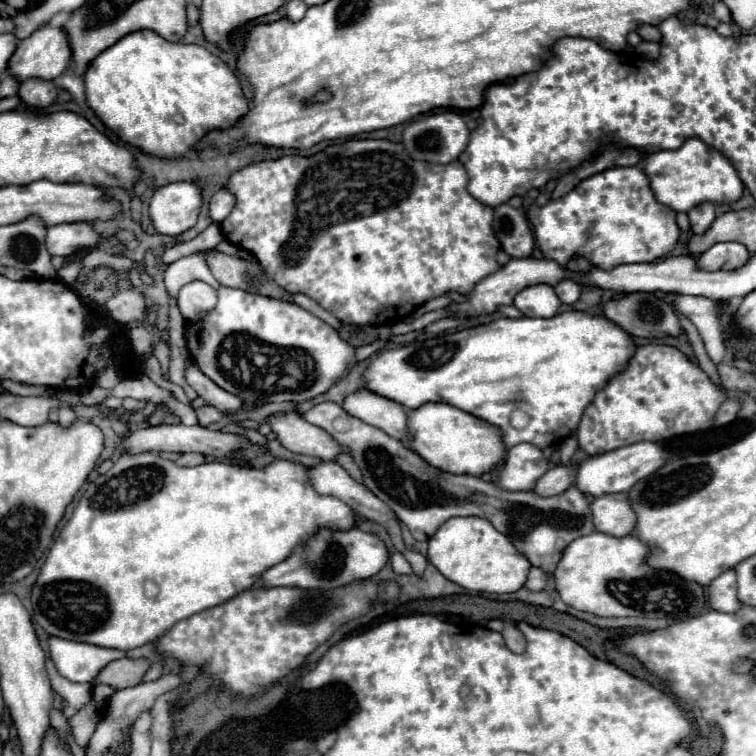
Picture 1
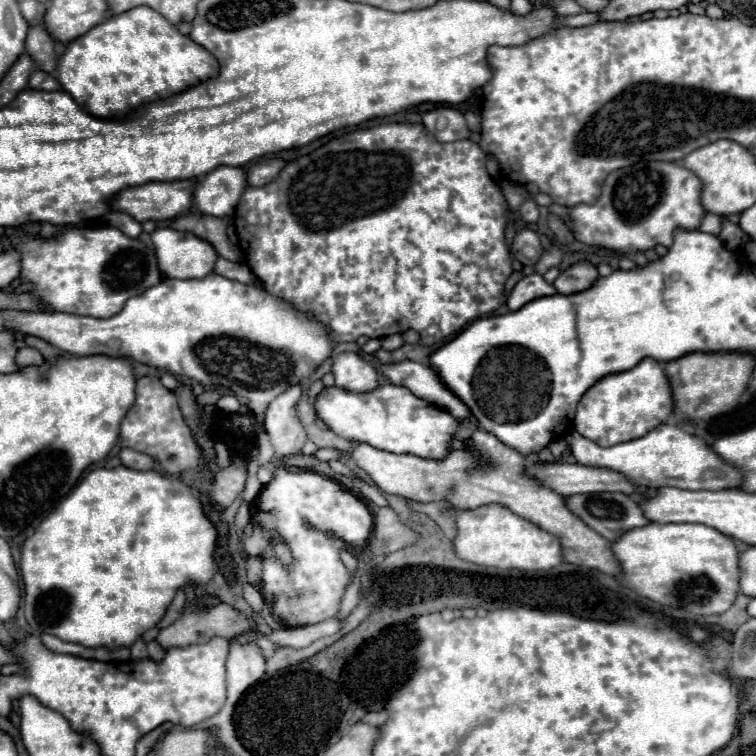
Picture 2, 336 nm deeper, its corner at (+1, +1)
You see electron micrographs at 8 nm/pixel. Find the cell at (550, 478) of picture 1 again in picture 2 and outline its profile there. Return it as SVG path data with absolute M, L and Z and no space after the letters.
M660 424L642 438L622 442L610 448L602 448L590 442L588 438L580 436L578 432L568 434L566 442L572 446L572 454L578 464L592 468L608 468L612 472L624 474L634 486L642 488L674 486L686 490L722 490L736 488L740 484L740 472L736 468L724 464L704 440L692 436L688 430L680 426Z

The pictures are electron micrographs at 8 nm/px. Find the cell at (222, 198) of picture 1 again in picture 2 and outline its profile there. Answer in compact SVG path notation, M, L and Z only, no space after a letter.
M270 158L270 160L262 160L262 162L254 164L246 176L248 186L264 186L264 184L272 182L278 176L278 172L284 168L284 164L286 162L280 158Z

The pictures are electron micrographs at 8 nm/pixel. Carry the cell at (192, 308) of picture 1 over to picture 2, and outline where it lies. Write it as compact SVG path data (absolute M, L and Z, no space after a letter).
M158 228L152 232L158 268L166 278L200 280L214 270L218 254L206 242L188 232Z

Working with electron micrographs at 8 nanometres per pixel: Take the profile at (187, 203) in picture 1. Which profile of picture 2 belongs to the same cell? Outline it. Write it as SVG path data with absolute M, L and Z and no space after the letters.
M220 166L196 182L192 208L210 216L232 216L244 188L246 176L242 168Z

